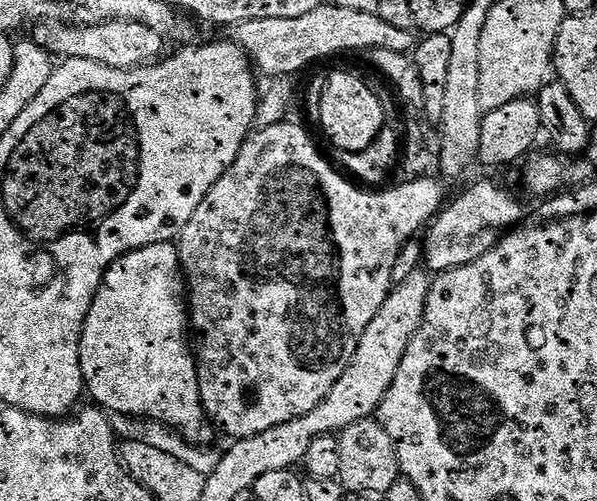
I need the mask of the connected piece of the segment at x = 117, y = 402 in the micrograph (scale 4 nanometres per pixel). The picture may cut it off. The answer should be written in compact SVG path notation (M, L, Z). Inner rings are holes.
M158 242L143 246L117 259L108 268L87 319L83 321L79 351L83 385L96 407L111 414L152 418L170 426L187 442L204 448L212 445L216 431L212 419L205 416L199 391L199 367L189 341L189 298L178 245Z

